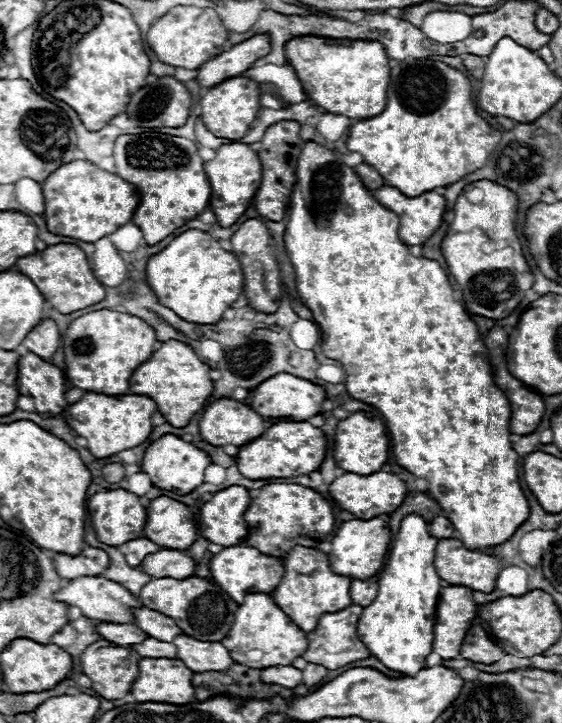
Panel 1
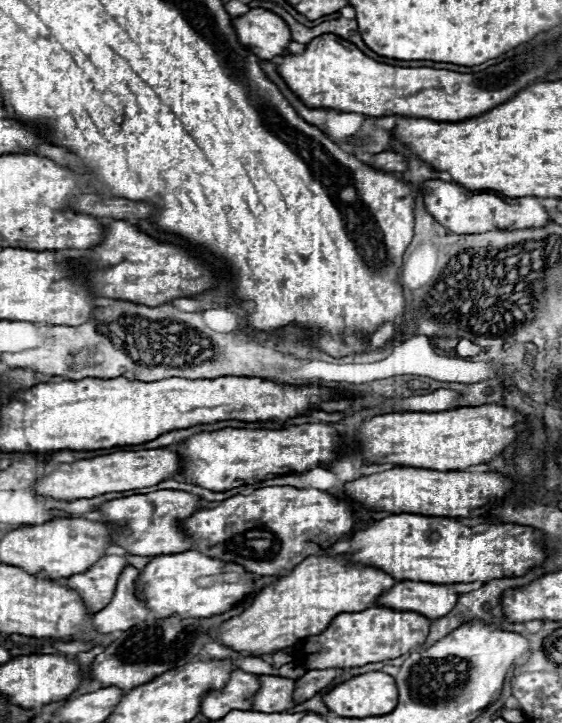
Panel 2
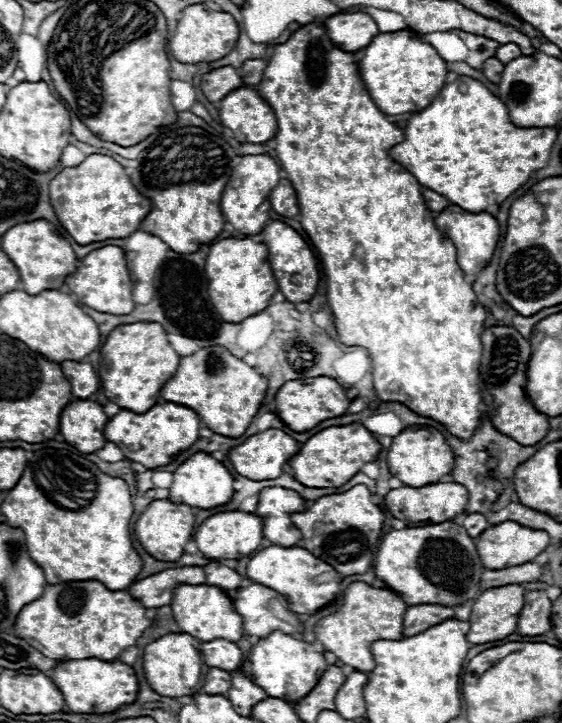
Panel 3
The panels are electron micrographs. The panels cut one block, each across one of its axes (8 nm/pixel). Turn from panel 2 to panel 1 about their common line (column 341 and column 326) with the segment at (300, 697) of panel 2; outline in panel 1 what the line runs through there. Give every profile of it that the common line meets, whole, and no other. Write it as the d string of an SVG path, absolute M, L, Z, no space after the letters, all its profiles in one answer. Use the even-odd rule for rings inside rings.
M308 664L302 672L304 672L304 684L306 684L308 688L320 684L322 678L328 674L328 670L326 670L324 666L318 666L318 664Z

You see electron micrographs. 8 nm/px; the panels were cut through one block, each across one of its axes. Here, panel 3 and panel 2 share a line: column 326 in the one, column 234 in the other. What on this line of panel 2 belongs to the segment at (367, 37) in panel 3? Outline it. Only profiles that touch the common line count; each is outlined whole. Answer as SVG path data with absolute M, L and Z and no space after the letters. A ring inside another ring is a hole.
M252 8L250 12L232 20L236 38L248 46L252 54L262 60L272 60L288 52L290 30L286 22L270 10Z

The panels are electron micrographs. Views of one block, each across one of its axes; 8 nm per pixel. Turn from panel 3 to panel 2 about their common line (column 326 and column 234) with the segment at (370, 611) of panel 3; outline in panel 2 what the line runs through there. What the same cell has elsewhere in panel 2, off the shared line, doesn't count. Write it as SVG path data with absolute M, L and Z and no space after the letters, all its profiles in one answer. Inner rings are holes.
M308 556L298 568L292 568L274 584L264 586L240 616L222 622L218 642L244 656L274 654L302 638L324 632L336 614L370 608L376 598L396 582L398 580L378 568L348 564L344 556Z

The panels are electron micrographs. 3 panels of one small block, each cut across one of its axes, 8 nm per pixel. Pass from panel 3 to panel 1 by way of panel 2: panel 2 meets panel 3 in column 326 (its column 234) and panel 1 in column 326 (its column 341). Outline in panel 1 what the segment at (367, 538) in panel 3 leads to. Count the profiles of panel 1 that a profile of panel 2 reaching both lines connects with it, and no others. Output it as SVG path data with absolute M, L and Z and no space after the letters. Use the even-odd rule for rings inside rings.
M266 484L252 494L252 502L244 512L248 522L246 544L260 548L278 558L286 558L294 546L316 548L334 530L334 514L322 494L300 484Z

